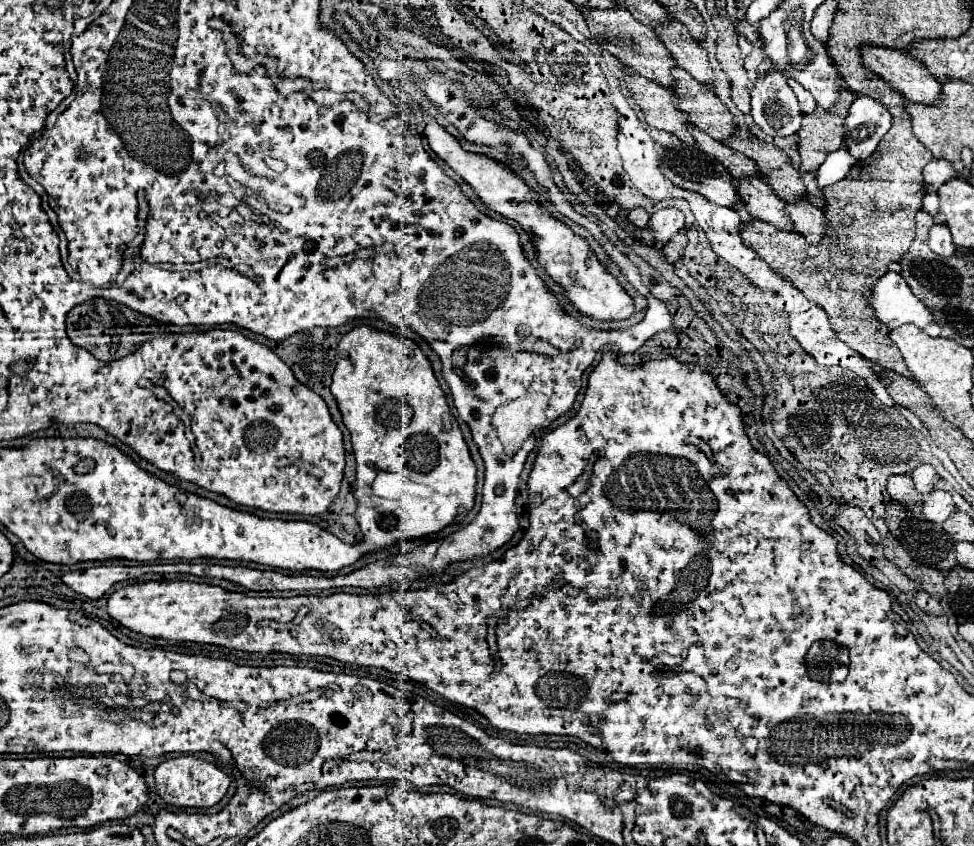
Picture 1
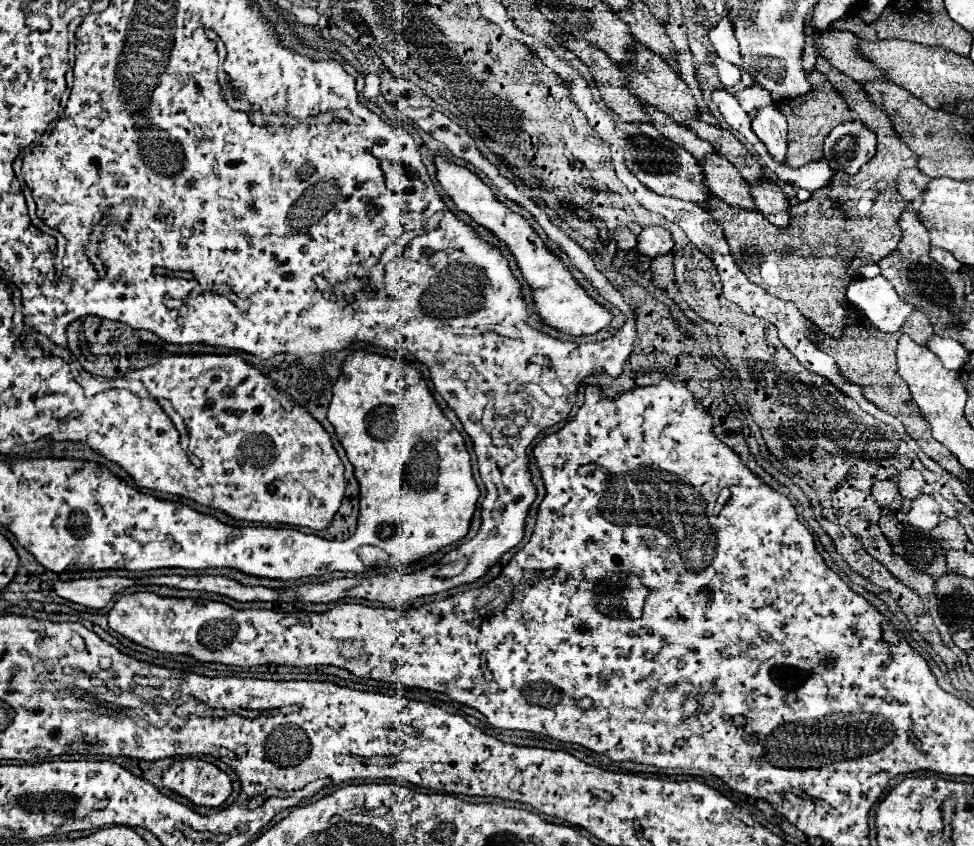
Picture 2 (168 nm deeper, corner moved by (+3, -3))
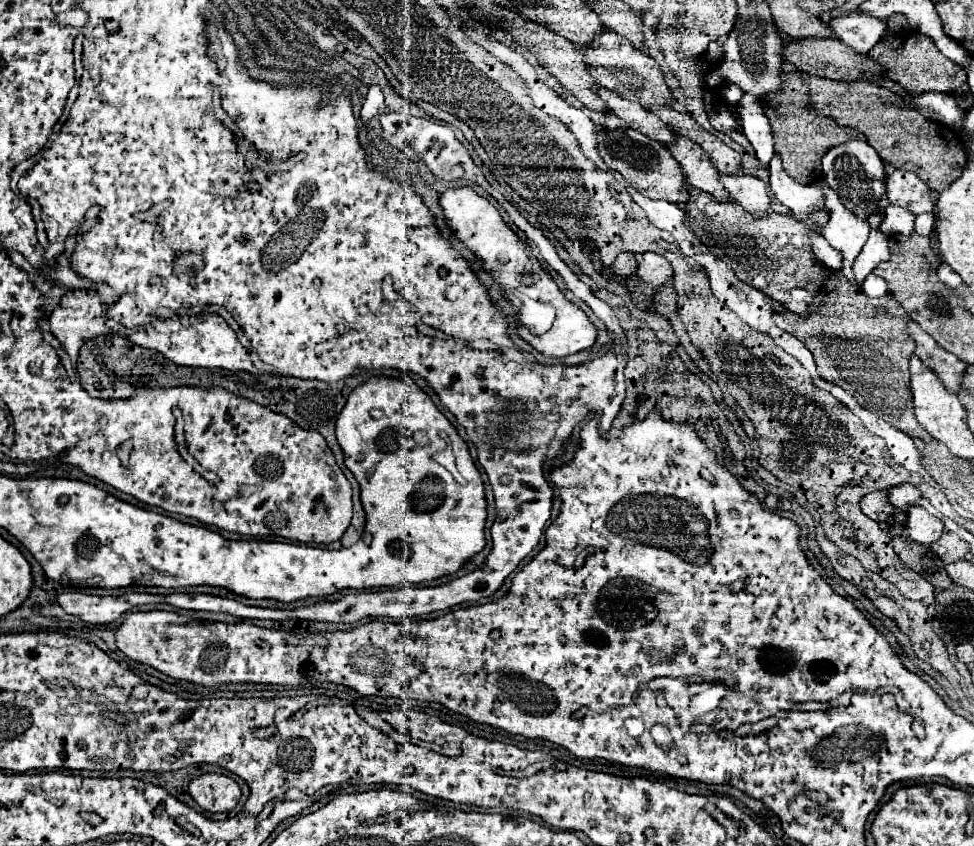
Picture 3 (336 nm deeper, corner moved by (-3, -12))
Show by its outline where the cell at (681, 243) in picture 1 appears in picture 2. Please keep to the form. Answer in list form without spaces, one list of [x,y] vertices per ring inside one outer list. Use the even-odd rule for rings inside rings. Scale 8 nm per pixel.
[[[664,254],[660,258],[654,258],[650,264],[652,280],[658,288],[666,290],[670,282],[674,282],[674,264],[672,264],[672,254]]]

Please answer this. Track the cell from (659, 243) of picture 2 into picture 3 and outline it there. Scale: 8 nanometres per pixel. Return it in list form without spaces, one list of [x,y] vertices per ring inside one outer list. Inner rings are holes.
[[[648,251],[648,253],[644,253],[644,255],[640,257],[636,275],[638,275],[642,281],[650,283],[652,287],[658,287],[658,285],[666,283],[666,281],[672,277],[672,267],[670,267],[670,261],[668,261],[668,259],[664,259],[664,257],[658,255],[658,253]]]

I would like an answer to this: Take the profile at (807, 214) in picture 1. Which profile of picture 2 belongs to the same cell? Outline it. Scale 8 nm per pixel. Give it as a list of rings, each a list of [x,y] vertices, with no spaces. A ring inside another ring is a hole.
[[[760,180],[758,184],[750,186],[750,196],[754,200],[754,206],[768,222],[774,226],[786,226],[788,224],[788,198],[780,192],[780,188],[768,180]]]

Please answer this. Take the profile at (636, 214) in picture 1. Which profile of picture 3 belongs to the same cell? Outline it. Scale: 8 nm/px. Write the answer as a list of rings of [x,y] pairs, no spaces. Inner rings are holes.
[[[624,251],[624,253],[620,253],[620,255],[616,257],[616,261],[612,263],[612,269],[614,269],[616,275],[624,275],[624,277],[628,277],[628,275],[636,273],[636,265],[638,265],[636,255],[630,253],[630,251]]]

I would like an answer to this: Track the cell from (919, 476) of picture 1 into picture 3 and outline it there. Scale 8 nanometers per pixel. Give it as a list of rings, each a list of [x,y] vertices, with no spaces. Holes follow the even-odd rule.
[[[904,483],[904,485],[892,487],[892,489],[888,491],[888,499],[890,499],[890,503],[892,503],[894,507],[898,507],[898,509],[902,509],[902,511],[908,511],[912,505],[918,503],[920,491],[918,491],[914,485]]]

